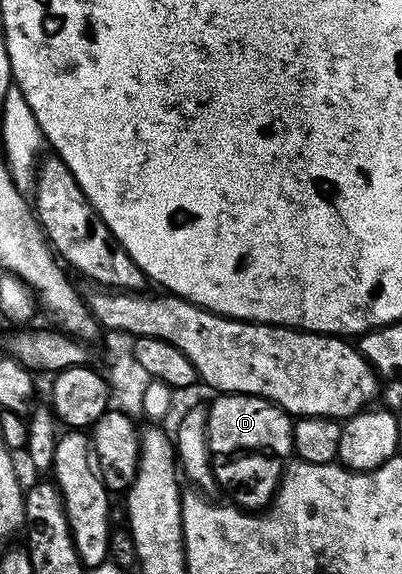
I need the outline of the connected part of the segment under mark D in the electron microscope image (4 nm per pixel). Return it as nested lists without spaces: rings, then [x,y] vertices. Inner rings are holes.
[[[220,393],[207,406],[207,442],[219,456],[253,450],[287,456],[295,449],[293,418],[283,407],[276,406],[267,398],[258,398],[252,394]]]

